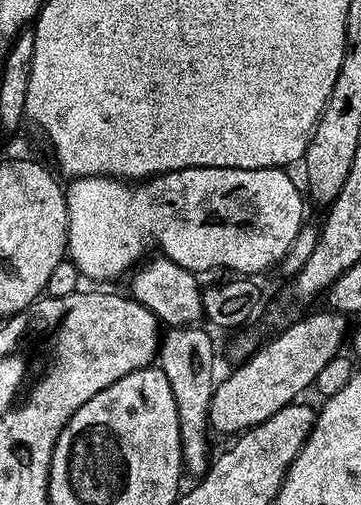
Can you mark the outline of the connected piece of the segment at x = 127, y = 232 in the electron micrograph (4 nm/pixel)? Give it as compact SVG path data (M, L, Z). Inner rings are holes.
M187 166L135 184L104 176L73 178L64 191L68 213L67 257L85 279L93 278L96 282L123 279L145 255L152 252L147 250L155 246L163 257L172 261L173 266L181 266L184 270L201 272L221 266L240 276L257 276L279 264L306 222L305 195L288 173L284 168L243 170L225 166Z

